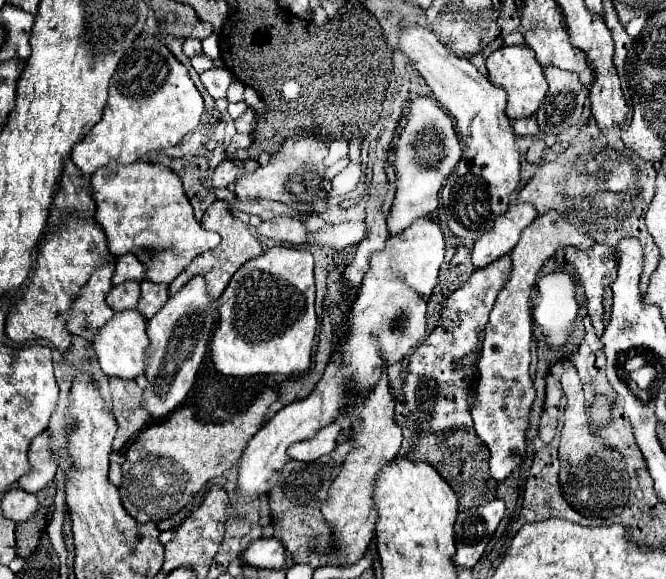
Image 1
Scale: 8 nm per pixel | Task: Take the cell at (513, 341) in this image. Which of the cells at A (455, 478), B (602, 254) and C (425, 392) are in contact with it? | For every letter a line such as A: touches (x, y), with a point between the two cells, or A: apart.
A: touches (489, 454)
B: touches (579, 247)
C: touches (481, 341)

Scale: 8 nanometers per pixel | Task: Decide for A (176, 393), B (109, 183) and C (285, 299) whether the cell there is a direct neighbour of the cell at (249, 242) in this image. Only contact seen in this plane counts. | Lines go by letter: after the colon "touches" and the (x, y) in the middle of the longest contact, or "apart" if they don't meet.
A: touches (189, 280)
B: touches (202, 252)
C: touches (235, 272)

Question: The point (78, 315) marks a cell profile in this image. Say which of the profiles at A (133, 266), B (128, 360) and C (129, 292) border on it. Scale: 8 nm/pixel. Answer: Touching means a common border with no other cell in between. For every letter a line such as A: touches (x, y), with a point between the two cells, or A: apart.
A: touches (113, 273)
B: touches (103, 326)
C: touches (106, 300)

